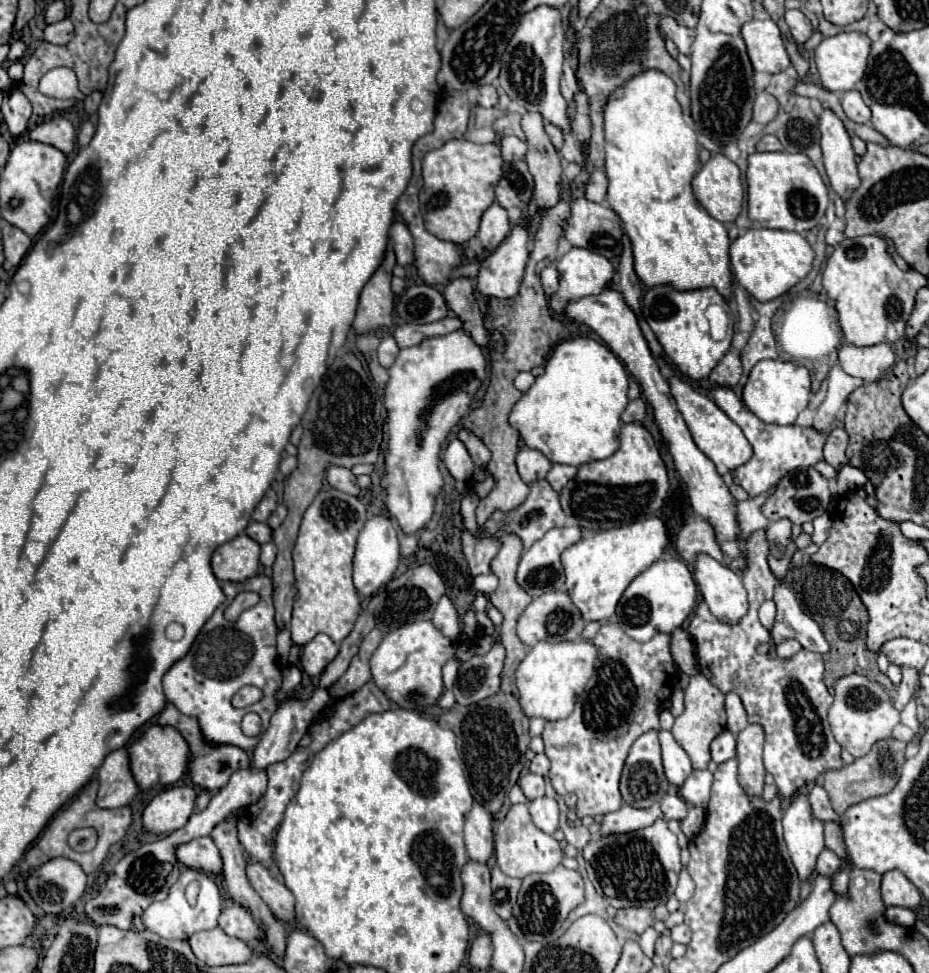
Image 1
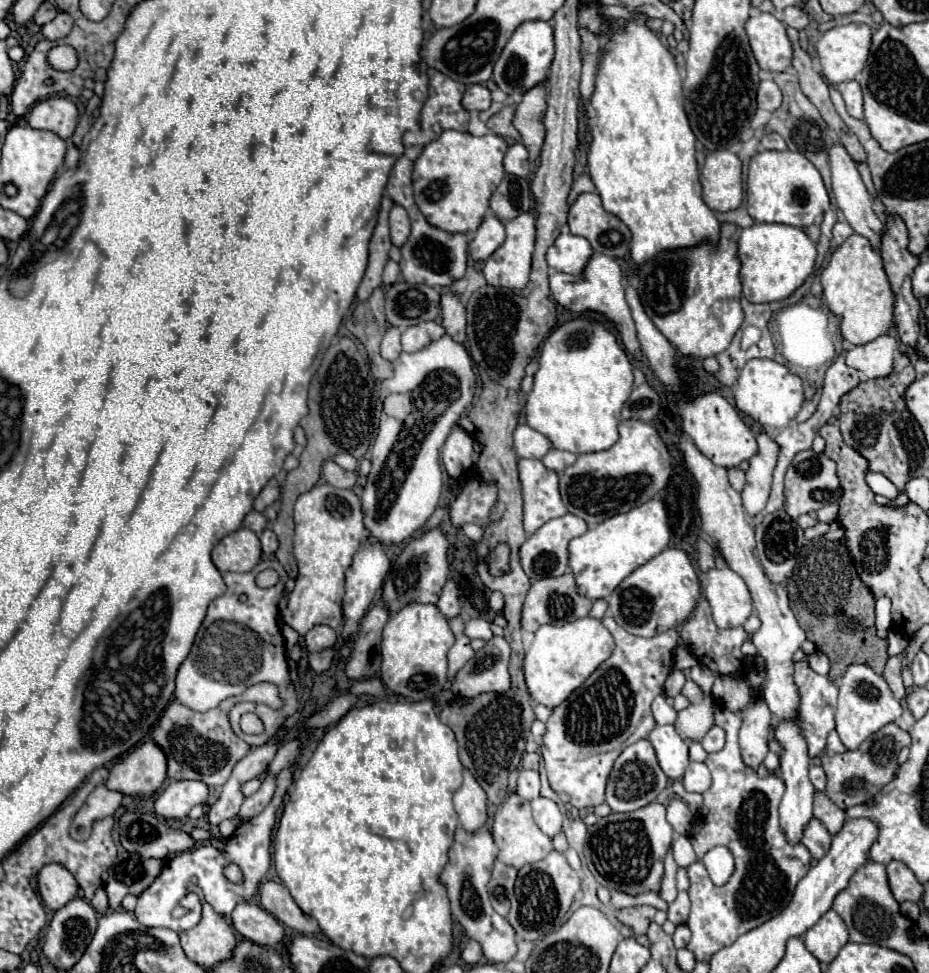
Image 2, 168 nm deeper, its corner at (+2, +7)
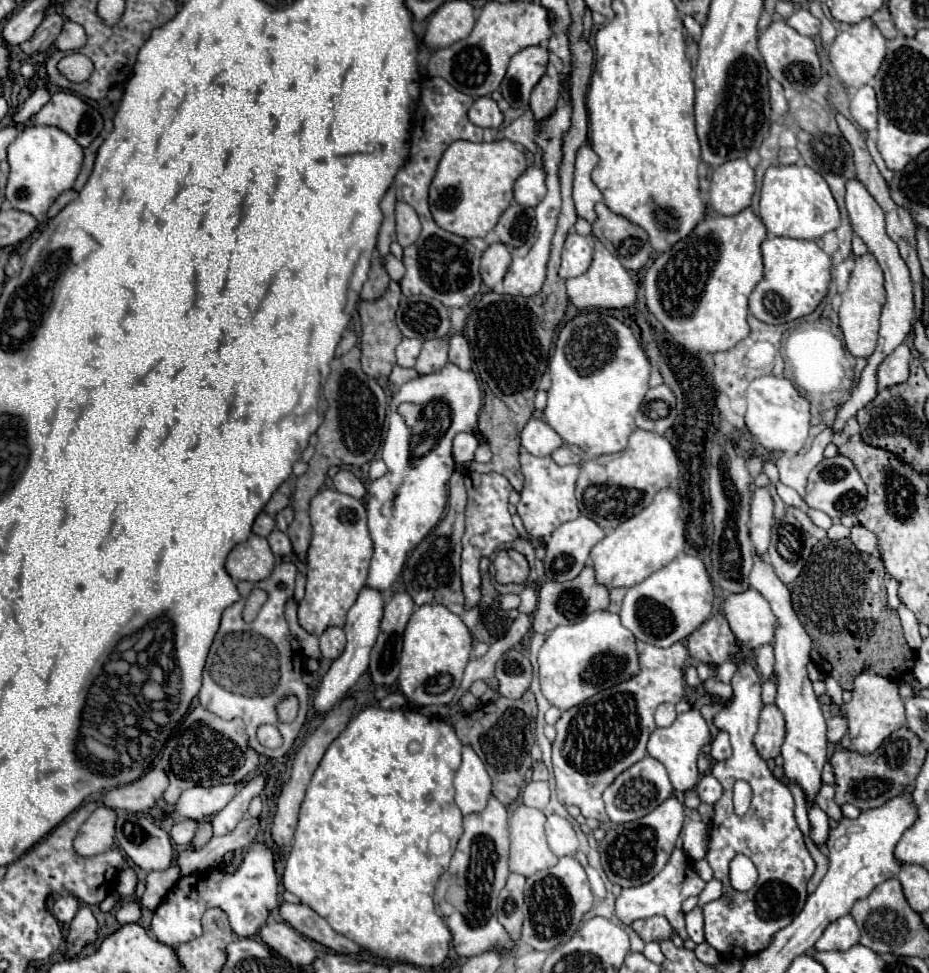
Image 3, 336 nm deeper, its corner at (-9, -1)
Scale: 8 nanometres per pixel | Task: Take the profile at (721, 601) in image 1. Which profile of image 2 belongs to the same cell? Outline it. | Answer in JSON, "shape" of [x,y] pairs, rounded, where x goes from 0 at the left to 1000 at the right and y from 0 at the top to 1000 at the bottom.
{"shape":[[[769,583],[760,589],[758,612],[766,624],[773,644],[794,644],[809,630],[809,616],[803,599],[784,583]]]}

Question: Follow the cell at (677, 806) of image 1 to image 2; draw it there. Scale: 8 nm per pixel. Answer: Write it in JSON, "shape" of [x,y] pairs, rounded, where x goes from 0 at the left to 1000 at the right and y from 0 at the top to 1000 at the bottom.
{"shape":[[[726,819],[719,823],[717,834],[719,834],[719,846],[726,850],[726,854],[732,858],[741,858],[747,846],[747,838],[743,836],[738,823],[732,819]]]}

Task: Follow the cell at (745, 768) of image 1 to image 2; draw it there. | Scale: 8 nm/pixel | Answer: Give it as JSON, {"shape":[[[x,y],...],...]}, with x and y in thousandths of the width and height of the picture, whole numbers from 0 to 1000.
{"shape":[[[812,718],[805,731],[799,731],[797,747],[797,772],[799,782],[807,790],[816,790],[827,774],[827,751],[831,743],[831,733],[822,718]]]}

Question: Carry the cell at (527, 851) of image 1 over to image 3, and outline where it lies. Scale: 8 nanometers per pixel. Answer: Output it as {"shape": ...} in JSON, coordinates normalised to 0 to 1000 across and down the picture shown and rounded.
{"shape":[[[559,827],[548,842],[550,875],[548,893],[563,901],[595,891],[600,881],[593,877],[587,862],[587,836],[567,827]]]}

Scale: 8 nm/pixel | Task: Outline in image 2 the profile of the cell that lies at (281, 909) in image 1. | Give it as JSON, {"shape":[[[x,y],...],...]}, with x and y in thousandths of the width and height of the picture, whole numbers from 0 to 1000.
{"shape":[[[286,905],[280,910],[280,930],[293,938],[301,949],[310,951],[321,959],[344,959],[342,949],[325,938],[325,934],[314,924],[312,916],[297,905]]]}

